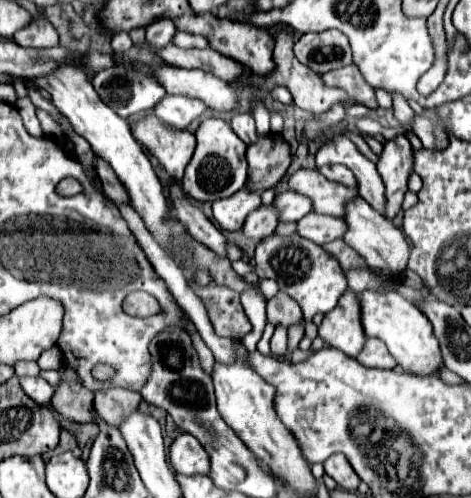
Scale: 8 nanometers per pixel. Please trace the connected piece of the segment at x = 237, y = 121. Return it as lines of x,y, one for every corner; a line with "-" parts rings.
249,113
245,115
233,115
231,117
231,127
233,131
249,145
249,141
253,141
253,137
257,137
257,131
255,131
255,121

